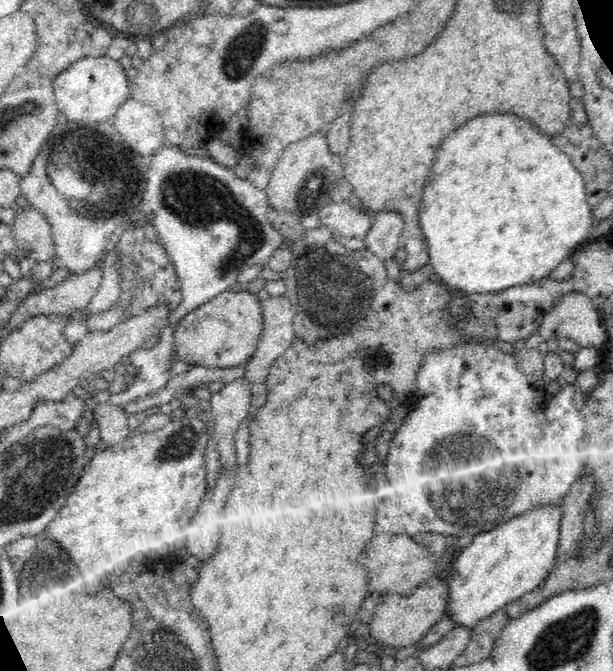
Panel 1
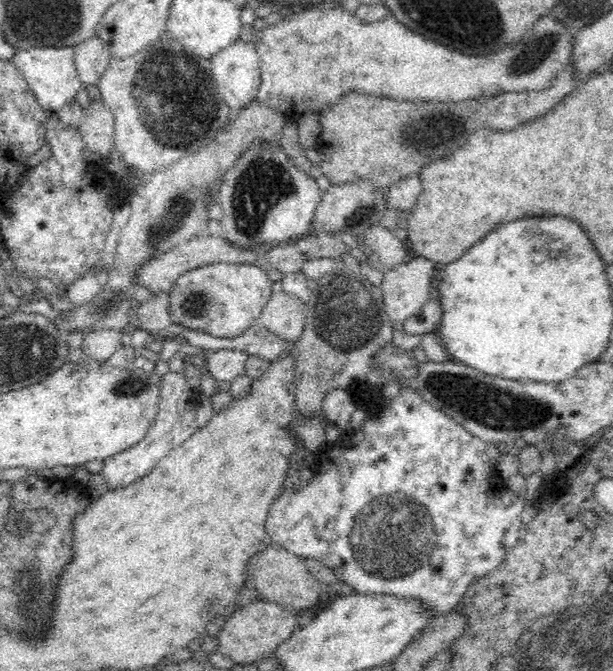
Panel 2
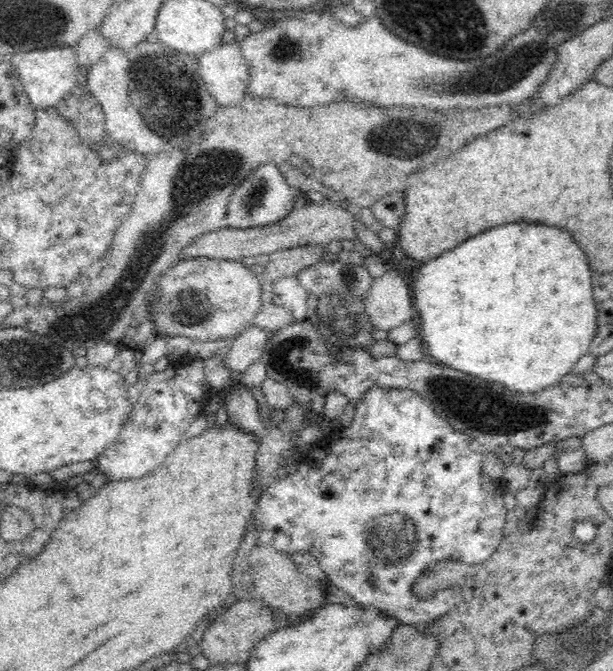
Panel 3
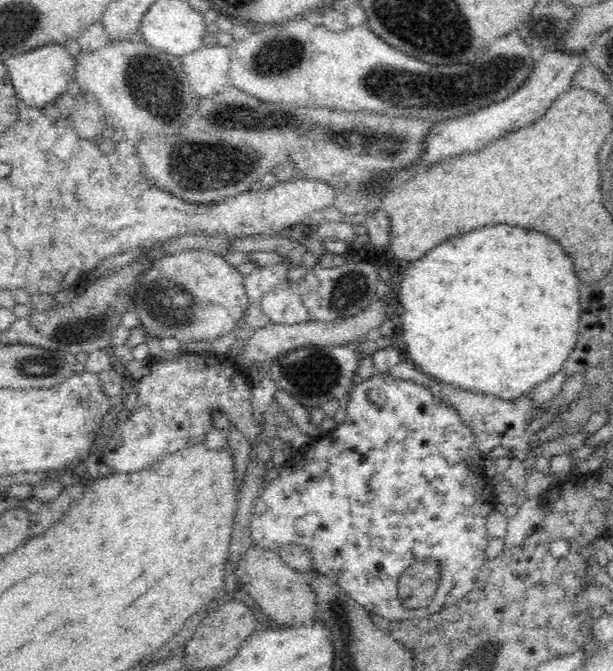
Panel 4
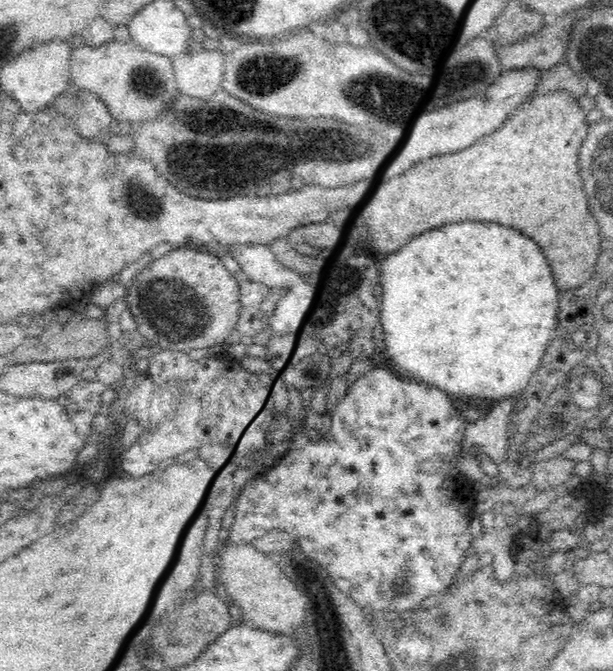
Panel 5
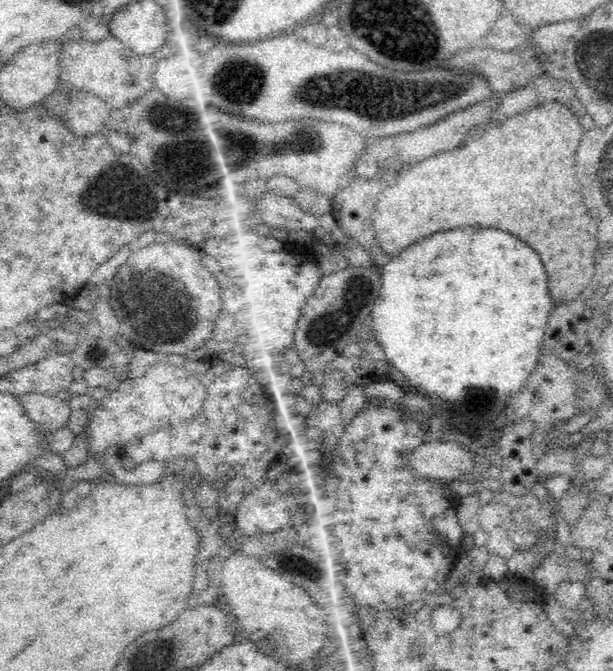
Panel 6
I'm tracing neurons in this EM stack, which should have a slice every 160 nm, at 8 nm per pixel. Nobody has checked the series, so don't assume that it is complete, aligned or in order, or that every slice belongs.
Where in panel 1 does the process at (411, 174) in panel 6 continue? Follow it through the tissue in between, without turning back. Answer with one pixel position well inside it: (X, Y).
(491, 57)

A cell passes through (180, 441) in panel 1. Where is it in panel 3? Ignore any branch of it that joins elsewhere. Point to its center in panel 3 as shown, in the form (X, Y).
(30, 431)

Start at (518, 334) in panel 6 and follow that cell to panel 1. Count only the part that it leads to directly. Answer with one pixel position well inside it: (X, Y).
(503, 208)

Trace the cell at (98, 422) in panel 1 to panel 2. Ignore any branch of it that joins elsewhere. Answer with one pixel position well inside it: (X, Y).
(100, 345)

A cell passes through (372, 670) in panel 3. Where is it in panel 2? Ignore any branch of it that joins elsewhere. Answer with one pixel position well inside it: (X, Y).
(444, 630)

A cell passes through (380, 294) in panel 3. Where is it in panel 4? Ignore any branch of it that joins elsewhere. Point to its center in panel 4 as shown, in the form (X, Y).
(269, 343)

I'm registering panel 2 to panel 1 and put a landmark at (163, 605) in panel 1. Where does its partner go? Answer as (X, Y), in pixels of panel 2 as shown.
(59, 521)

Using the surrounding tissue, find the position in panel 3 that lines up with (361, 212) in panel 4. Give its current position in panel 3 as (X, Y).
(361, 212)

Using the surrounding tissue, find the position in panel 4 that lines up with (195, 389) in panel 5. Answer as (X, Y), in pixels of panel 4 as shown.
(188, 385)

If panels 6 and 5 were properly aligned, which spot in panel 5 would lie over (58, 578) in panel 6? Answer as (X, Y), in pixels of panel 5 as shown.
(67, 580)

